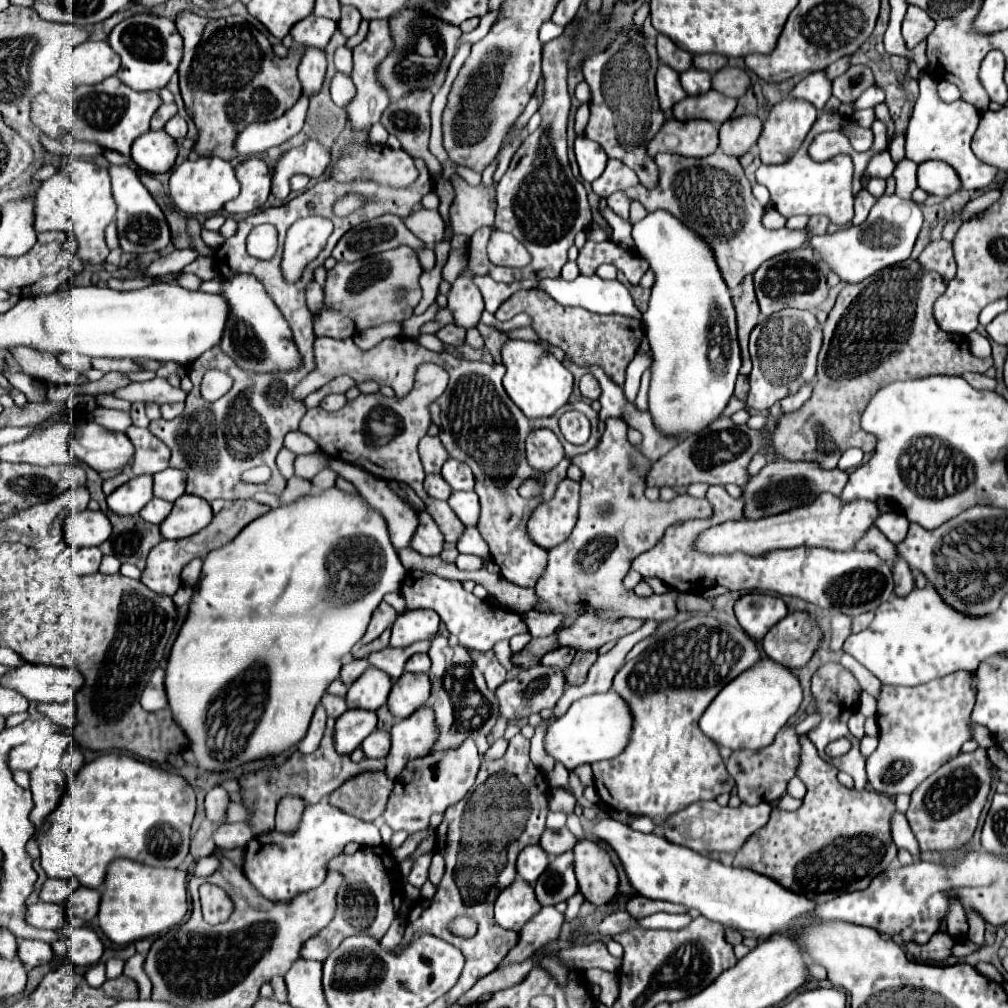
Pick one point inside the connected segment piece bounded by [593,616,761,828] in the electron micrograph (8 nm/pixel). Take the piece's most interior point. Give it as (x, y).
(669, 763)

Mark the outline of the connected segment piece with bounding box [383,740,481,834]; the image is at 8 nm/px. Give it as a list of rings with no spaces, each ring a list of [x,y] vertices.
[[[465,740],[459,748],[455,748],[455,752],[439,752],[439,756],[423,756],[411,760],[399,780],[395,780],[395,788],[383,814],[385,822],[393,830],[407,830],[409,834],[427,828],[429,816],[433,812],[443,814],[449,806],[457,804],[471,790],[479,764],[481,760],[473,740]]]

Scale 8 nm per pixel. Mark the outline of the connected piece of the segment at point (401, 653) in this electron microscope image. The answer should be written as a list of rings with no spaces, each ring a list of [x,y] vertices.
[[[429,640],[419,642],[419,644],[411,644],[407,648],[391,648],[391,646],[387,646],[385,650],[373,652],[367,660],[371,662],[371,666],[387,672],[395,682],[405,672],[405,662],[409,660],[409,656],[413,656],[417,652],[427,652],[429,646],[431,646]]]

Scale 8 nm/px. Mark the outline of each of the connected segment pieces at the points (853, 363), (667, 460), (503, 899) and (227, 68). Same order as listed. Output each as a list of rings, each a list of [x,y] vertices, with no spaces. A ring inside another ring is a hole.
[[[905,260],[883,268],[879,274],[869,276],[859,284],[847,284],[823,324],[823,346],[817,362],[815,392],[799,410],[779,418],[777,428],[771,434],[771,448],[783,460],[817,462],[821,468],[835,468],[837,460],[847,448],[861,448],[863,452],[875,450],[875,436],[863,432],[859,426],[861,412],[871,396],[891,380],[911,380],[935,374],[963,376],[965,372],[987,372],[993,366],[993,358],[977,358],[969,350],[965,336],[943,332],[933,316],[933,304],[945,292],[941,276],[931,276],[919,268],[917,260]]]
[[[721,418],[709,424],[705,430],[697,434],[689,434],[671,452],[661,456],[653,464],[647,478],[649,486],[689,486],[695,482],[703,482],[709,486],[731,482],[731,484],[743,486],[747,482],[747,464],[753,458],[753,454],[759,450],[761,440],[767,446],[767,456],[775,458],[769,448],[769,434],[761,434],[761,432],[743,434],[743,432],[747,432],[745,426],[735,426],[731,418]]]
[[[517,878],[495,900],[495,922],[505,930],[519,932],[523,924],[541,910],[533,886]]]
[[[185,10],[177,14],[175,24],[185,42],[179,86],[185,110],[199,132],[195,150],[233,160],[237,152],[231,144],[247,124],[279,118],[297,102],[297,64],[303,48],[293,46],[287,58],[277,58],[267,36],[241,16],[211,20]],[[253,96],[259,96],[259,110]]]

